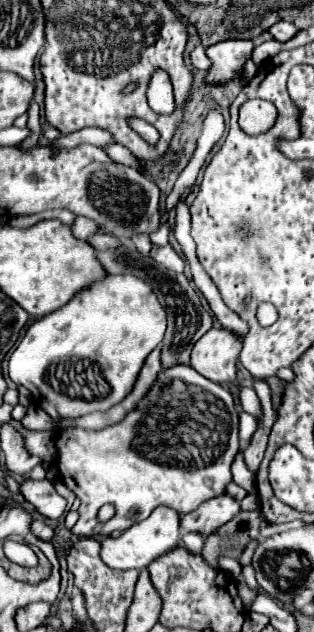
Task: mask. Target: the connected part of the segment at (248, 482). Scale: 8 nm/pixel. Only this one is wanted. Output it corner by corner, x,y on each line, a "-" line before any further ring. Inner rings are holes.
238,454
236,460
234,460
234,464
232,464
232,478
234,478
234,482
236,482
238,486
242,486
248,494
256,492
256,488
254,488
254,474
252,474
252,472
248,470
248,466
244,464
242,454

